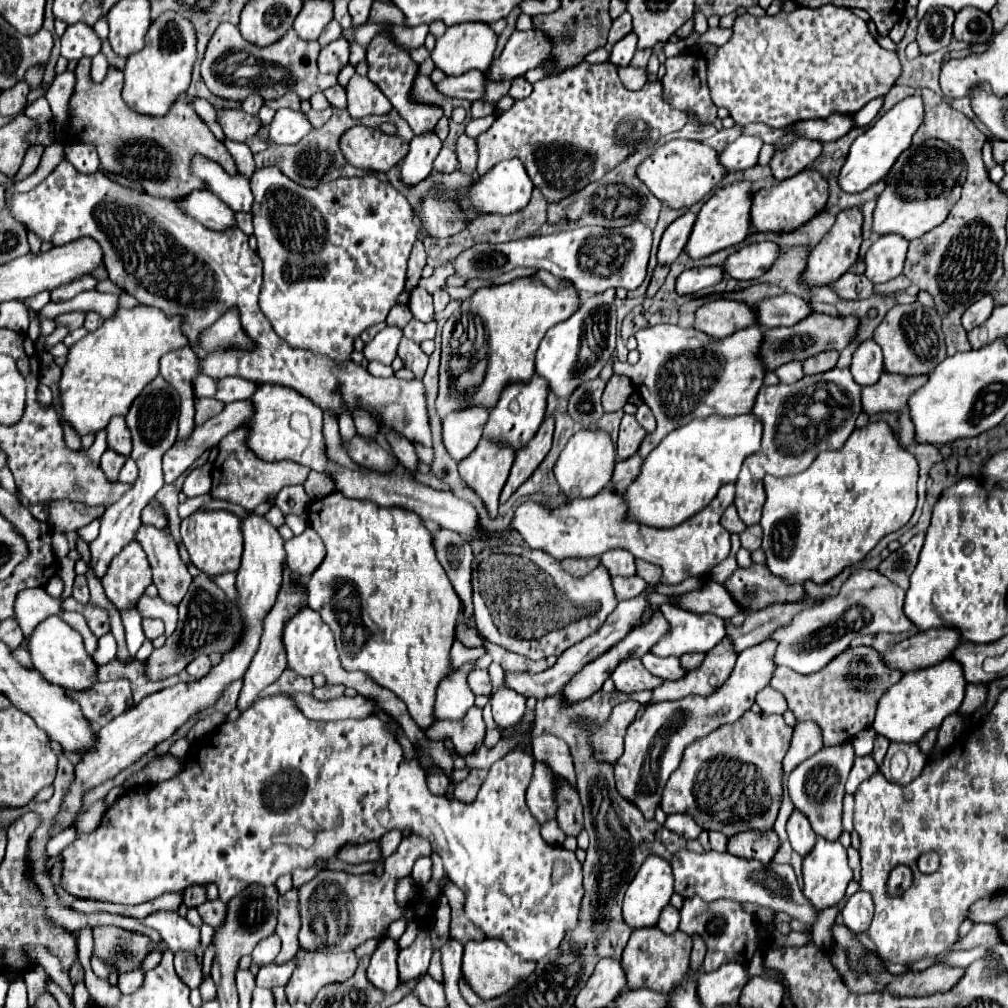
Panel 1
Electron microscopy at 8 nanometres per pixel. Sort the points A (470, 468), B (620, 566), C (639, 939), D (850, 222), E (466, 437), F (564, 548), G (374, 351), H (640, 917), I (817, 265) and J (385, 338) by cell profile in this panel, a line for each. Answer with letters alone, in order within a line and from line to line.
A
B
C
D I
E
F
G J
H

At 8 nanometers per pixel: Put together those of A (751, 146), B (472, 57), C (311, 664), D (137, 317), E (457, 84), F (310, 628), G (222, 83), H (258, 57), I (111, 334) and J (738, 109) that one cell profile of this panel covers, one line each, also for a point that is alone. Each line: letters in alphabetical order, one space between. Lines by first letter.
A
B
C F
D I
E
G H
J

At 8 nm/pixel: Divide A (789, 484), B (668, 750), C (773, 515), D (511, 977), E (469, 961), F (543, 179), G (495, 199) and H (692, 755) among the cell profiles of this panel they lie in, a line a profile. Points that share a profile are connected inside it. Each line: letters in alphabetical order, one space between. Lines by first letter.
A C
B
D E
F
G
H

